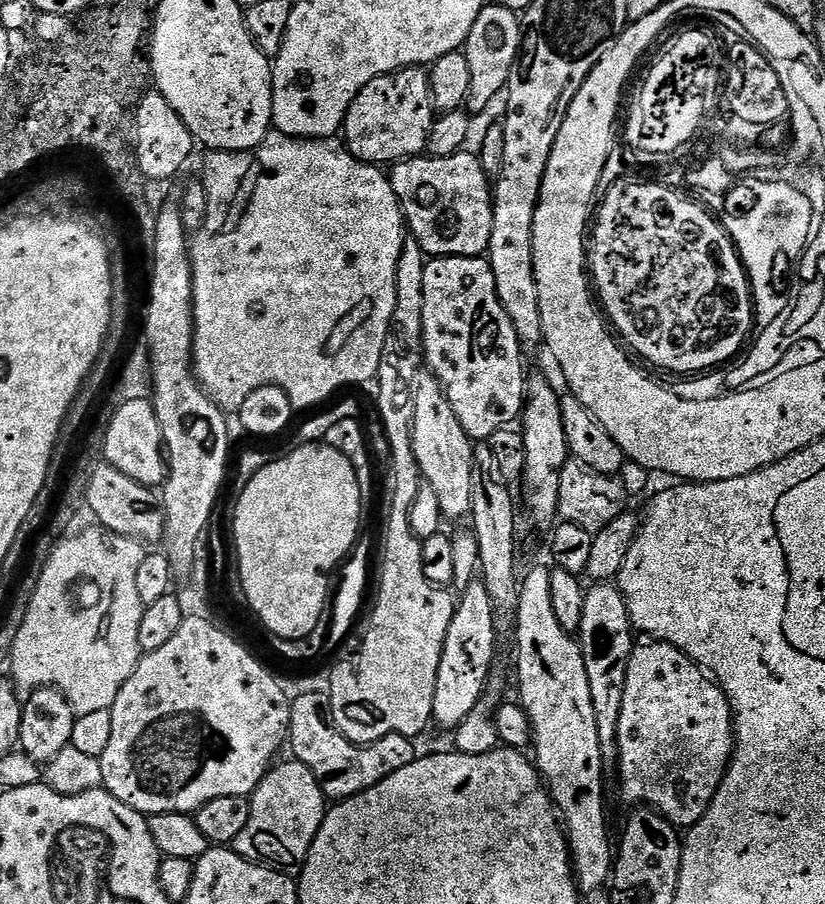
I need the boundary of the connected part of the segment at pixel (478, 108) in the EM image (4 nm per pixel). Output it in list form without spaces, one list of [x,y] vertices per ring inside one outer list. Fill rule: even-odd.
[[[494,2],[485,3],[478,14],[478,22],[468,35],[462,49],[464,57],[470,62],[470,94],[468,95],[467,111],[472,114],[484,112],[496,100],[496,95],[503,93],[512,77],[516,61],[522,51],[524,28],[521,17],[506,6],[498,6]]]

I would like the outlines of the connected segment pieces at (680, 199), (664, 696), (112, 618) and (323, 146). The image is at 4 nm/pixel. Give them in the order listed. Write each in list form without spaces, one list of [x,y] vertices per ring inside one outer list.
[[[623,183],[616,184],[608,193],[607,191],[603,193],[598,204],[598,211],[594,216],[594,231],[590,236],[590,276],[594,281],[599,303],[611,327],[637,357],[640,355],[642,359],[649,360],[650,363],[657,364],[668,372],[704,374],[709,370],[720,368],[721,365],[727,364],[730,354],[736,352],[736,344],[744,340],[744,332],[748,332],[748,292],[744,292],[744,266],[741,264],[741,258],[736,251],[736,245],[732,242],[732,237],[724,231],[719,219],[703,203],[695,204],[690,197],[683,196],[682,193],[675,192],[664,184]]]
[[[649,639],[648,644],[637,643],[630,654],[630,662],[626,670],[626,690],[622,694],[622,714],[618,718],[618,738],[616,745],[620,751],[618,769],[620,768],[620,792],[624,800],[631,806],[644,806],[661,812],[670,823],[687,830],[699,822],[706,814],[722,778],[726,774],[728,764],[732,760],[732,749],[736,746],[736,734],[734,731],[734,717],[732,704],[728,701],[728,695],[724,693],[720,685],[704,671],[700,665],[695,664],[682,650],[678,650],[673,644],[666,644],[663,640]]]
[[[101,526],[88,528],[81,536],[69,535],[57,544],[52,552],[52,556],[45,562],[41,576],[38,578],[37,589],[30,599],[29,609],[26,610],[26,618],[18,630],[17,638],[14,641],[10,657],[10,667],[12,666],[11,679],[15,681],[21,689],[35,690],[37,688],[56,688],[68,699],[72,711],[77,716],[82,714],[94,714],[94,710],[111,710],[114,706],[114,698],[118,698],[118,690],[126,686],[126,678],[134,674],[142,655],[138,646],[138,626],[142,626],[145,605],[142,598],[138,598],[137,575],[138,566],[142,566],[142,558],[146,555],[146,548],[139,540],[132,537],[124,537],[122,534],[111,532],[111,530]]]
[[[269,135],[268,139],[260,145],[259,148],[251,152],[213,152],[207,153],[208,157],[204,160],[204,173],[202,179],[206,186],[206,194],[208,195],[208,213],[206,214],[206,222],[198,229],[190,240],[190,251],[192,254],[192,313],[194,314],[194,322],[196,323],[196,333],[192,339],[192,362],[197,380],[204,385],[204,391],[224,409],[225,413],[239,413],[240,407],[246,398],[250,398],[250,394],[254,394],[254,390],[258,390],[262,386],[278,386],[290,398],[293,409],[312,408],[323,405],[325,402],[331,401],[339,388],[344,388],[347,384],[364,384],[367,380],[375,381],[380,375],[380,363],[384,357],[384,348],[388,345],[388,333],[392,331],[392,319],[394,318],[394,310],[398,302],[398,294],[400,293],[400,257],[404,255],[404,241],[406,239],[406,221],[404,219],[404,211],[400,209],[398,198],[392,189],[391,179],[387,175],[384,176],[379,167],[375,164],[363,164],[358,158],[354,158],[343,143],[336,138],[325,138],[323,140],[310,140],[307,138],[281,138],[279,135]]]

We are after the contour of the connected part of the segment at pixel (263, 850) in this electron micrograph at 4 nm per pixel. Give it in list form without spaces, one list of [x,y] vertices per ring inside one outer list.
[[[288,758],[285,764],[277,763],[268,769],[262,782],[250,799],[250,822],[238,834],[234,851],[255,864],[271,866],[277,870],[299,869],[310,854],[310,846],[324,821],[326,797],[318,778],[301,760]]]

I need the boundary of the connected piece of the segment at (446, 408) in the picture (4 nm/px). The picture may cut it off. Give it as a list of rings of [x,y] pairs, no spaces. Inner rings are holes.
[[[424,374],[419,377],[414,389],[414,422],[412,423],[412,445],[414,458],[418,458],[418,466],[423,483],[430,485],[438,494],[438,503],[442,506],[442,514],[449,521],[471,517],[472,491],[474,490],[474,441],[462,430],[462,422],[458,422],[458,414],[454,414],[454,406],[446,398],[442,386],[435,376]]]

